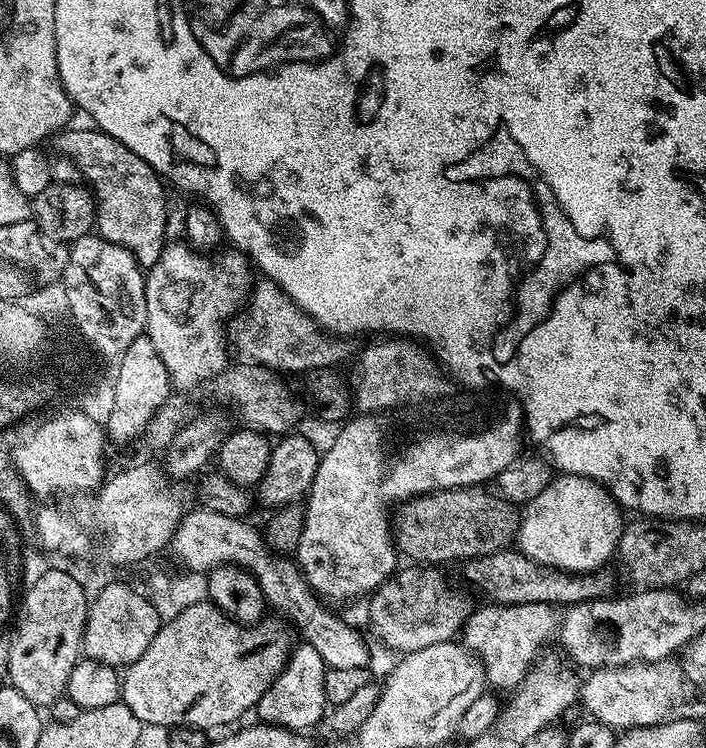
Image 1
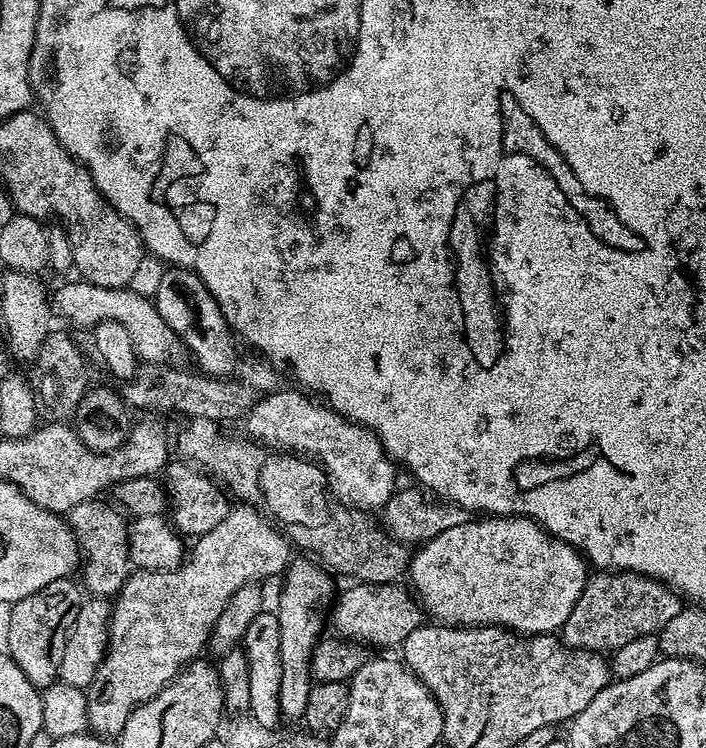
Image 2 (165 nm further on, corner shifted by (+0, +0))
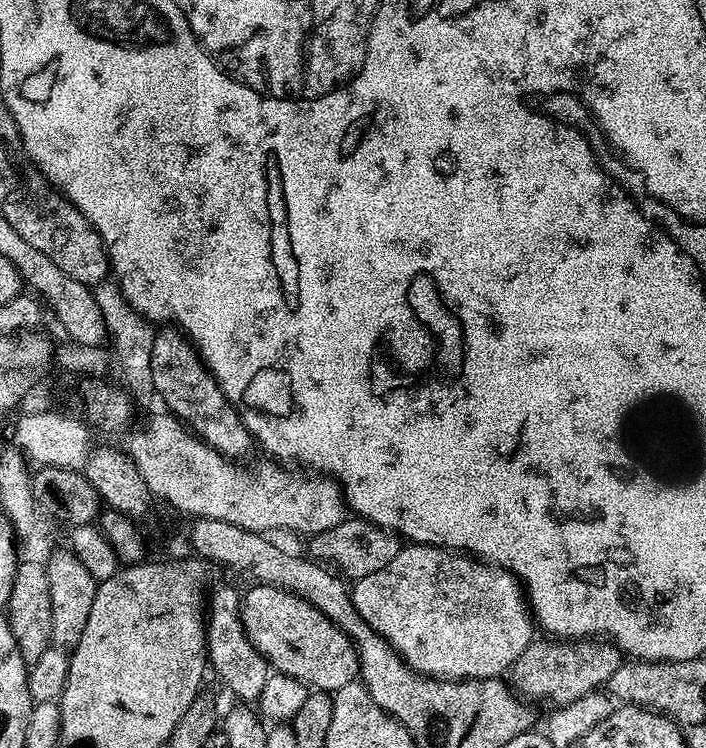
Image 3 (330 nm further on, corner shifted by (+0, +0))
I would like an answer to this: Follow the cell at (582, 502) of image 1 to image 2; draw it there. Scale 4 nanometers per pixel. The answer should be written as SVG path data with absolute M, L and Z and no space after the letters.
M488 516L487 518L469 518L465 524L450 526L450 530L442 530L433 540L425 540L415 549L410 563L406 569L407 579L412 579L410 583L411 591L418 601L421 609L433 621L445 626L463 626L465 628L479 628L481 626L495 626L506 628L510 632L518 632L525 636L542 636L545 634L556 634L563 629L566 618L570 618L570 610L574 610L574 602L582 594L582 590L588 584L590 575L590 565L577 549L571 548L566 542L562 542L557 536L548 533L537 520L531 520L525 516Z

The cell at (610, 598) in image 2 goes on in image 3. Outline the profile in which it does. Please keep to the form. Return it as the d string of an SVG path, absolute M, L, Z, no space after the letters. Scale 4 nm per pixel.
M556 638L533 639L532 644L512 663L510 669L510 684L513 689L525 701L545 700L549 706L561 706L574 702L575 699L582 698L590 692L603 689L607 685L608 679L618 670L622 662L622 653L619 648L608 642L589 642L587 639L574 640L571 642L561 642Z

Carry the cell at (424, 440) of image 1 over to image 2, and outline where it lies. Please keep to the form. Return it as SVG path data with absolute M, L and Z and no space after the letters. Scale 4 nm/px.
M312 558L293 559L286 569L288 581L280 592L280 608L276 617L282 630L282 686L278 692L280 714L285 721L303 721L306 702L309 701L310 690L314 683L312 675L312 652L321 639L320 616L316 611L333 599L332 580L329 569L321 566Z

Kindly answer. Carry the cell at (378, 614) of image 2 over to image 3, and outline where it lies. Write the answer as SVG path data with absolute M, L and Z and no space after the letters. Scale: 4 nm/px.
M257 583L251 587L240 598L240 621L252 645L275 671L298 678L309 689L329 694L359 677L360 659L355 644L322 610L285 588Z

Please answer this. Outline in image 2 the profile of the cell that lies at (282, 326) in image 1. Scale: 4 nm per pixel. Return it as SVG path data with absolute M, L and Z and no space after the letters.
M79 282L80 284L68 284L64 289L60 292L60 304L64 307L64 312L69 316L70 319L73 320L76 324L88 324L87 326L95 326L100 323L101 320L113 320L114 322L122 322L122 326L126 326L126 331L130 333L130 342L134 342L134 350L136 351L137 357L145 364L162 364L162 365L171 365L176 366L181 362L180 359L185 359L186 349L184 343L181 342L180 337L176 335L174 330L170 330L170 326L167 322L162 318L162 314L158 314L158 310L156 309L155 303L147 296L137 296L133 293L131 287L127 288L99 288L98 286L94 286L93 284L89 284L87 282Z

